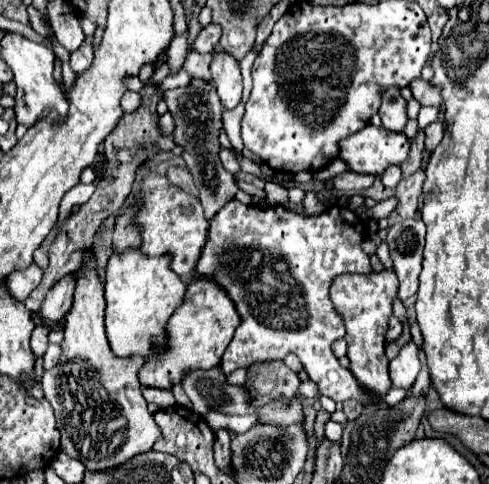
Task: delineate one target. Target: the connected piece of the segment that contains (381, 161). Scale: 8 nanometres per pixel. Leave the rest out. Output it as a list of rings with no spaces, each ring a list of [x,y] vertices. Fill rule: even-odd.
[[[369,124],[361,132],[355,132],[339,142],[337,158],[353,172],[381,176],[385,168],[405,162],[407,154],[409,140],[405,134]]]

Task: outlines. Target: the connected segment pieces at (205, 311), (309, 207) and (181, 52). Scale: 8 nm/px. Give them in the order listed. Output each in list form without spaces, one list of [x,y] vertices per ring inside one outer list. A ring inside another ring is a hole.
[[[195,278],[187,284],[185,300],[175,310],[169,320],[167,332],[167,350],[159,356],[145,358],[145,364],[139,370],[139,382],[147,388],[165,388],[171,390],[175,384],[181,384],[189,370],[209,370],[219,366],[225,348],[229,346],[233,332],[239,324],[237,310],[233,302],[209,280]]]
[[[308,191],[303,200],[303,206],[305,208],[305,214],[308,216],[317,216],[325,211],[325,207],[321,204],[321,201],[317,198],[314,192]]]
[[[185,30],[179,36],[175,36],[173,42],[171,42],[171,46],[169,46],[169,50],[167,50],[167,56],[169,56],[167,64],[169,64],[171,76],[175,76],[181,70],[181,66],[183,66],[183,60],[187,56],[187,48],[189,48],[187,38],[189,38],[189,30]]]

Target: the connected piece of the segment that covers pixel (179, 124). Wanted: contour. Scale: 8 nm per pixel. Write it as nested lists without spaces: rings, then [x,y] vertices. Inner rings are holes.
[[[191,78],[191,82],[193,84],[185,88],[167,90],[163,94],[163,100],[167,102],[169,112],[173,114],[175,120],[175,130],[173,130],[175,144],[183,146],[181,158],[185,160],[185,166],[189,168],[195,186],[199,188],[199,198],[205,208],[205,218],[211,220],[219,212],[219,208],[229,202],[229,198],[235,198],[235,192],[239,188],[233,180],[233,174],[227,172],[219,160],[219,150],[221,150],[219,134],[223,128],[221,114],[225,108],[217,96],[217,90],[209,86],[203,78]]]

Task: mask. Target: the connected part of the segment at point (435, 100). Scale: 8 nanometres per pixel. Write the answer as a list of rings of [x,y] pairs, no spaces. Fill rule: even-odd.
[[[413,80],[409,84],[413,98],[421,102],[421,106],[439,106],[441,104],[441,90],[430,84],[427,80]]]

